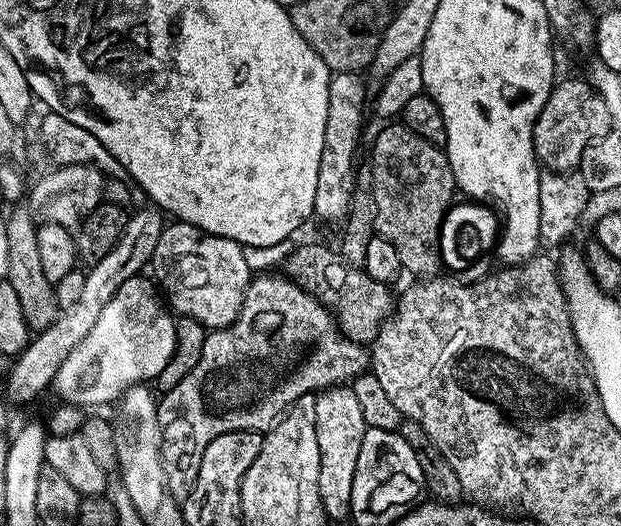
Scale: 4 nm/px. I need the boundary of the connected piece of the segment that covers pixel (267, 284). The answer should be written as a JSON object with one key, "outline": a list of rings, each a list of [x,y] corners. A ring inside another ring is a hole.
{"outline":[[[259,273],[251,281],[249,288],[246,289],[244,304],[240,308],[238,319],[231,326],[209,331],[204,340],[204,352],[200,352],[200,360],[196,360],[196,368],[192,368],[192,372],[188,372],[188,376],[184,376],[184,380],[180,380],[180,384],[176,384],[176,388],[165,391],[161,395],[158,403],[158,419],[160,420],[160,428],[162,429],[162,463],[164,464],[164,476],[168,480],[168,492],[172,492],[172,496],[180,504],[188,500],[188,496],[196,484],[196,476],[200,472],[200,460],[204,456],[204,448],[208,448],[208,444],[212,444],[212,440],[216,440],[216,436],[220,436],[224,432],[236,432],[237,430],[265,432],[293,406],[298,398],[302,398],[306,394],[328,390],[332,386],[353,383],[355,378],[359,378],[361,374],[367,373],[367,370],[367,347],[361,342],[354,342],[350,338],[347,338],[338,329],[338,323],[335,322],[333,314],[318,299],[308,293],[304,287],[298,285],[298,283],[292,281],[290,278],[283,276],[281,273]]]}

